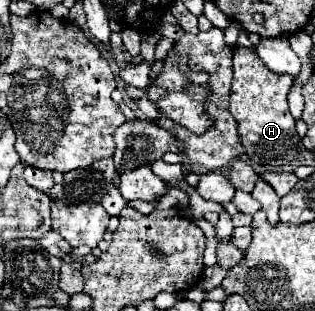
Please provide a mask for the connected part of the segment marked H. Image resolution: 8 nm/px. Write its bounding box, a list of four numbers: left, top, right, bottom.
[229,45,299,167]

